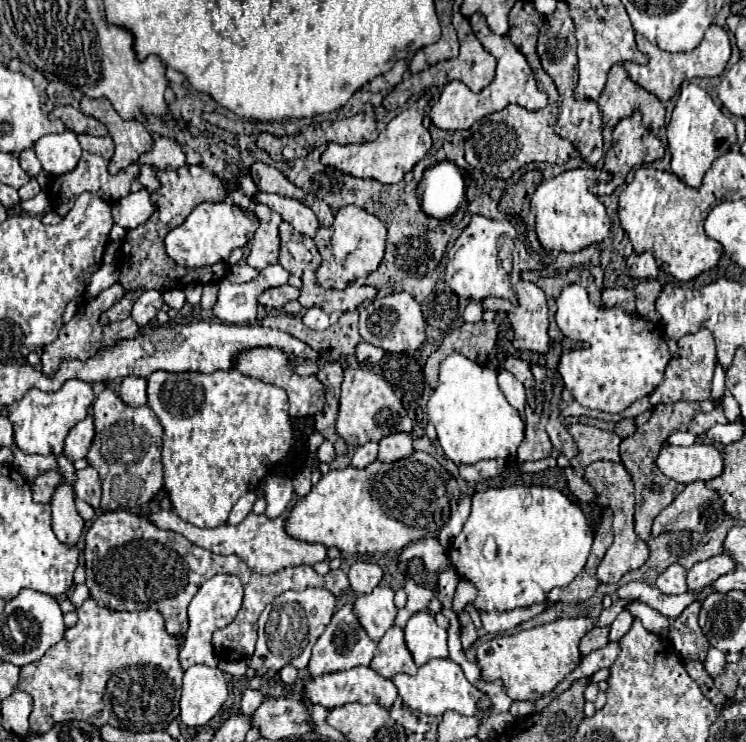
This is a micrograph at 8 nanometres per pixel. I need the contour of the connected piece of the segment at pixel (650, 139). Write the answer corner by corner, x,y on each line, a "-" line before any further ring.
634,113
614,127
612,147
604,157
604,169
618,179
626,179
626,175
638,165
646,165
662,157
664,145
642,127
640,115

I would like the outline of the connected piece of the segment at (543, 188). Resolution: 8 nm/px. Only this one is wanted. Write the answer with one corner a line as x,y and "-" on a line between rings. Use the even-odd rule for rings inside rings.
592,167
572,169
560,173
558,177
544,181
532,195
532,211
536,213
536,233
546,251
566,251
576,253
592,243
600,243
610,233
610,217
606,207
596,195
590,193
597,173

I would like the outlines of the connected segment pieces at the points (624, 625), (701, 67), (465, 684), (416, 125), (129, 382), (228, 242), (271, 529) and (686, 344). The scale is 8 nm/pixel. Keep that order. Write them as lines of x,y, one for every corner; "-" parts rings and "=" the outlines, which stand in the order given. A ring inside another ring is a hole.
624,609
610,625
610,641
620,641
632,627
632,621
634,621
634,615
=
712,23
708,27
702,43
694,51
690,51
690,53
666,53
666,51
658,49
656,45
652,45
648,39
644,39
640,33
636,33
636,47
638,47
640,53
648,55
648,63
646,65
624,63
624,69
628,71
628,75
630,75
630,79
634,83
638,83
646,91
654,93
662,103
668,101
670,97
674,97
674,93
680,89
684,79
718,77
718,75
722,75
722,71
726,69
726,63
730,59
730,39
728,39
728,33
722,27
718,27
716,23
=
432,659
428,661
426,665
418,667
418,675
412,677
412,675
396,675
392,677
394,685
398,687
398,693
402,697
402,701
412,707
414,711
420,711
424,715
434,715
434,717
440,717
444,711
448,709
454,709
462,715
490,715
490,709
482,711
478,707
478,701
482,699
482,691
476,689
468,679
466,675
462,673
460,665
454,663
452,659
=
428,95
420,97
416,101
416,105
412,105
410,109
402,111
400,115
396,115
386,129
378,135
376,141
370,143
362,143
362,145
338,145
338,143
330,143
328,149
322,153
322,163
340,169
342,173
354,175
354,177
362,177
362,179
376,179
380,183
400,183
404,179
404,175
420,161
424,159
424,155
430,151
432,147
432,139
430,133
422,127
422,111
416,107
426,107
430,101
=
126,377
120,387
120,399
130,407
146,405
146,379
144,377
=
230,201
200,203
182,225
166,235
166,251
182,267
208,267
218,261
226,261
236,247
244,247
254,229
254,221
248,213
=
158,511
148,515
152,523
156,523
156,527
160,529
170,529
176,531
180,535
184,535
188,541
218,553
218,555
240,555
244,559
244,563
262,575
270,575
276,571
282,571
286,567
296,567
296,565
314,565
318,561
326,561
326,545
314,545
314,543
306,543
300,539
294,539
286,533
286,517
278,517
278,519
268,519
266,515
254,515
250,513
242,523
238,525
220,525
214,529
200,529
194,527
186,521
182,521
174,511
=
700,329
694,335
684,335
678,339
678,357
668,361
664,371
664,381
648,395
650,403
656,407
660,403
676,403
676,401
704,401
710,397
712,375
716,367
716,345
714,335
708,329

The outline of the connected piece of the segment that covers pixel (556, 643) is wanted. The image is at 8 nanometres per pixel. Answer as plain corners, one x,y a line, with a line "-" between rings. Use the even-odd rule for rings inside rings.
576,617
576,619
556,619
548,625
520,631
518,635
500,635
478,647
478,663
482,667
482,677
488,681
502,679
508,687
508,695
514,701
538,701
556,689
556,685
572,673
580,661
580,639
592,631
598,617

